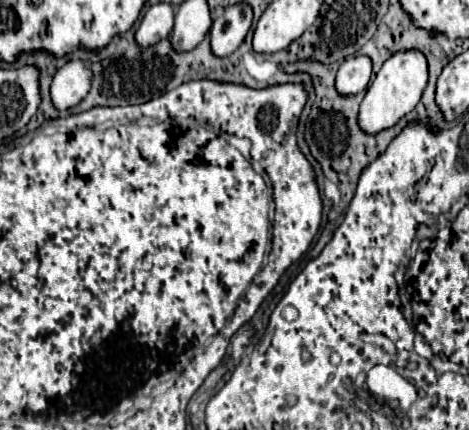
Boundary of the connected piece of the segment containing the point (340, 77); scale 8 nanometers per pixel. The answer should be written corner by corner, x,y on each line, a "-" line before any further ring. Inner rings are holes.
351,56
347,58
337,72
337,90
341,94
357,94
367,88
371,80
373,62
369,56

